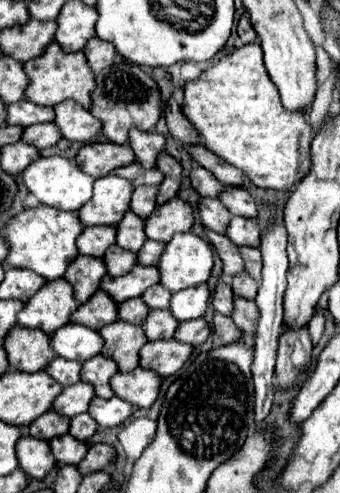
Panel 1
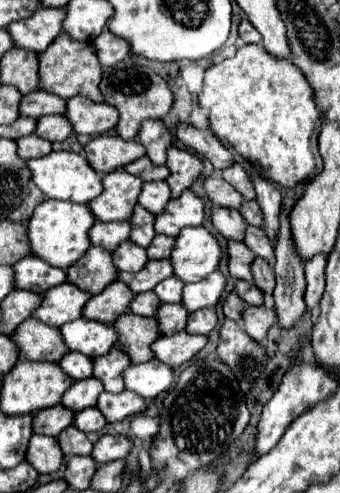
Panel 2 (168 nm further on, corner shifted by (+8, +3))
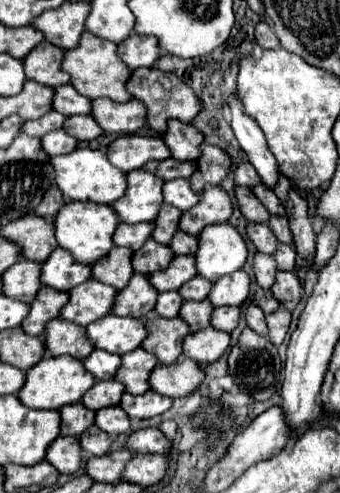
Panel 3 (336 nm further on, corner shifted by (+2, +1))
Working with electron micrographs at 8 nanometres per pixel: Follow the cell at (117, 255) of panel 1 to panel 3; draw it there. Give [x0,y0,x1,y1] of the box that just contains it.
[132,239,174,275]

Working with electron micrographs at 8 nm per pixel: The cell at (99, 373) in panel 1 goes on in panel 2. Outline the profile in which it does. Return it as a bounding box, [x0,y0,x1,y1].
[94,349,132,393]

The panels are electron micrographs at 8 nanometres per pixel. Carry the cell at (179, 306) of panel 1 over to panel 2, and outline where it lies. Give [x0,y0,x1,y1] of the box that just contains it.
[182,271,226,313]

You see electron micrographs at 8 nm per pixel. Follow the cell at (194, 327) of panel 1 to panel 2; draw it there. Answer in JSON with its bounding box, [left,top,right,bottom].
[186,309,218,335]

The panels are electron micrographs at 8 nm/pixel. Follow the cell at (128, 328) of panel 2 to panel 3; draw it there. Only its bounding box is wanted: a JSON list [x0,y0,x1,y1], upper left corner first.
[140,317,190,363]

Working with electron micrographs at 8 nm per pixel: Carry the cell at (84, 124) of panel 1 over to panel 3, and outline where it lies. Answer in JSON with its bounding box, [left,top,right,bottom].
[92,99,146,133]

